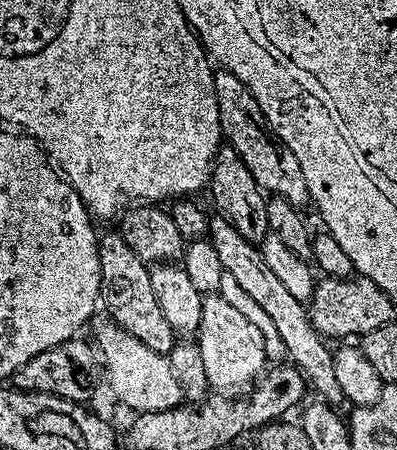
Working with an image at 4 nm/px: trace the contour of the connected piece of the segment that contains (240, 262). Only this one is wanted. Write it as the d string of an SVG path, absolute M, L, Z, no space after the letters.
M217 217L210 218L208 239L215 246L225 273L236 280L236 284L240 284L240 288L244 288L244 292L248 292L248 296L252 296L252 300L256 300L256 304L260 304L260 308L268 312L268 316L272 316L272 324L276 324L276 332L280 332L280 339L286 345L289 361L302 371L313 393L315 390L318 393L315 395L327 404L342 402L344 397L339 381L336 380L335 355L326 347L329 345L311 324L307 307L296 300L296 296L292 296L292 292L288 292L288 288L284 288L284 284L272 273L272 268L268 268L261 249L249 242L229 218Z

